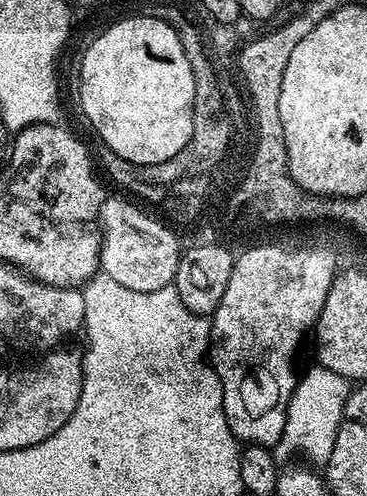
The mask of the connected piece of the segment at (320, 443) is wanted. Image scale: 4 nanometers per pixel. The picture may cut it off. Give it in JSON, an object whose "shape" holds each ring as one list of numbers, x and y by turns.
{"shape":[[313,365,306,375,302,374,289,402,279,450,285,455,293,455,298,451,318,465,328,463,335,449,335,437,350,390,350,380,339,373,331,373,331,369,326,367]]}

